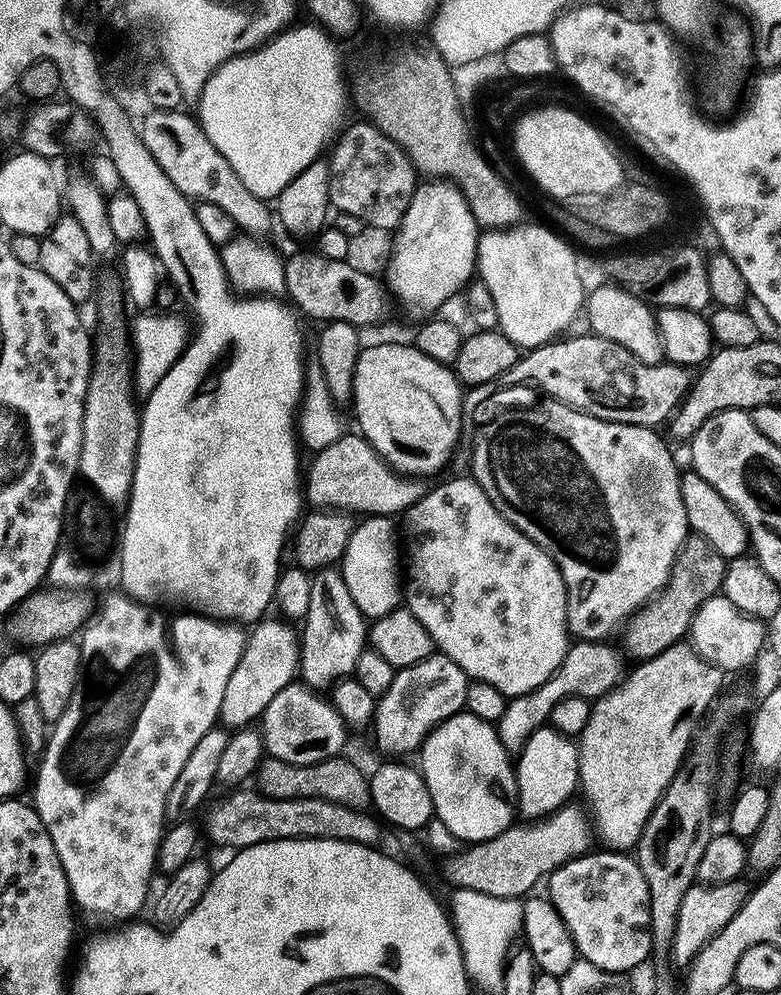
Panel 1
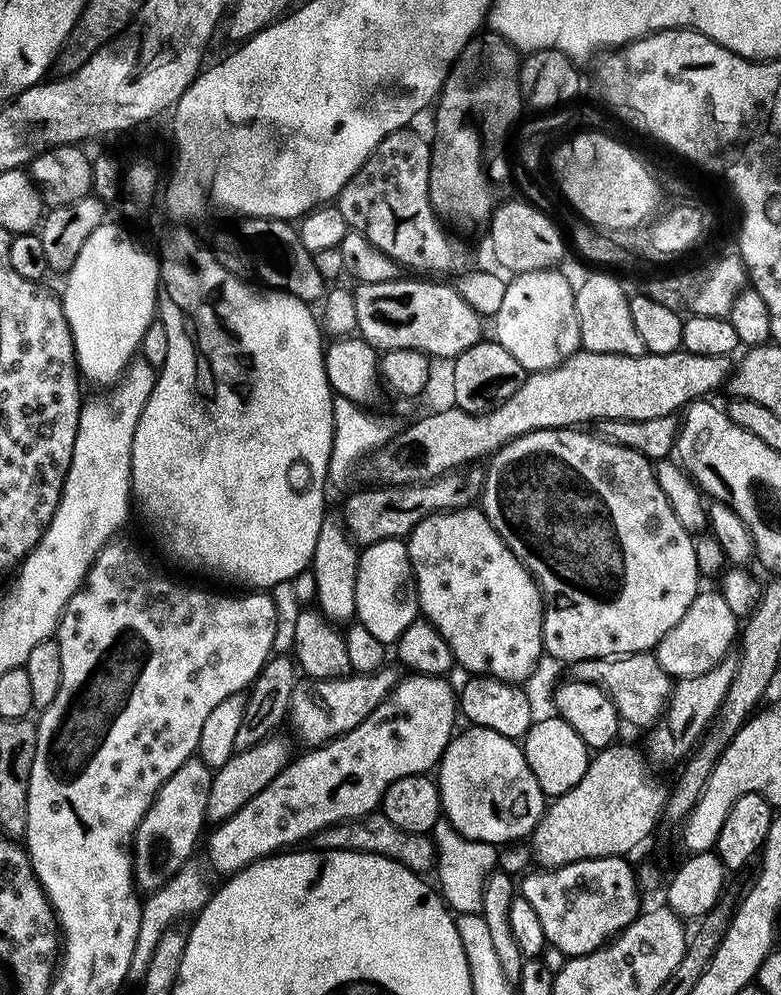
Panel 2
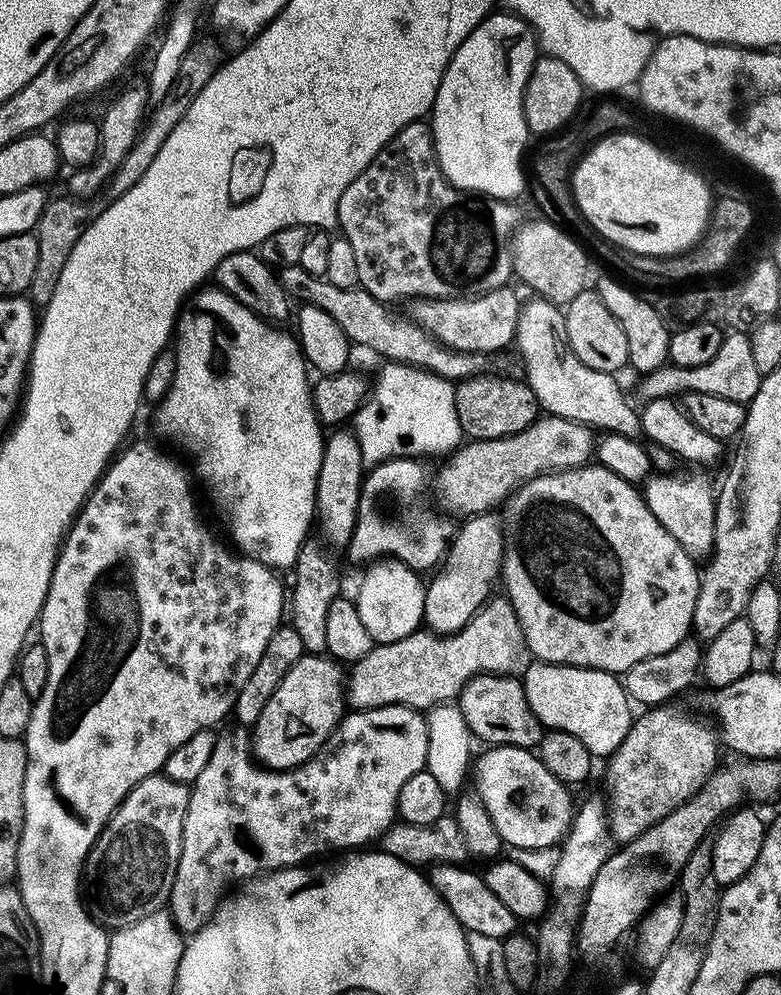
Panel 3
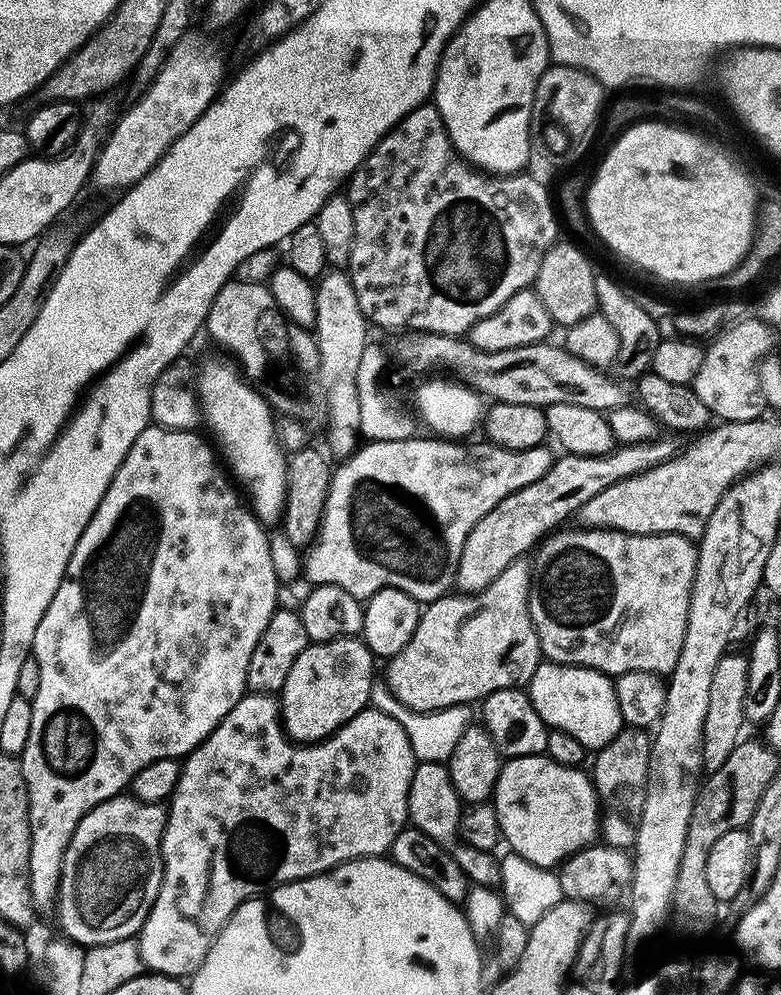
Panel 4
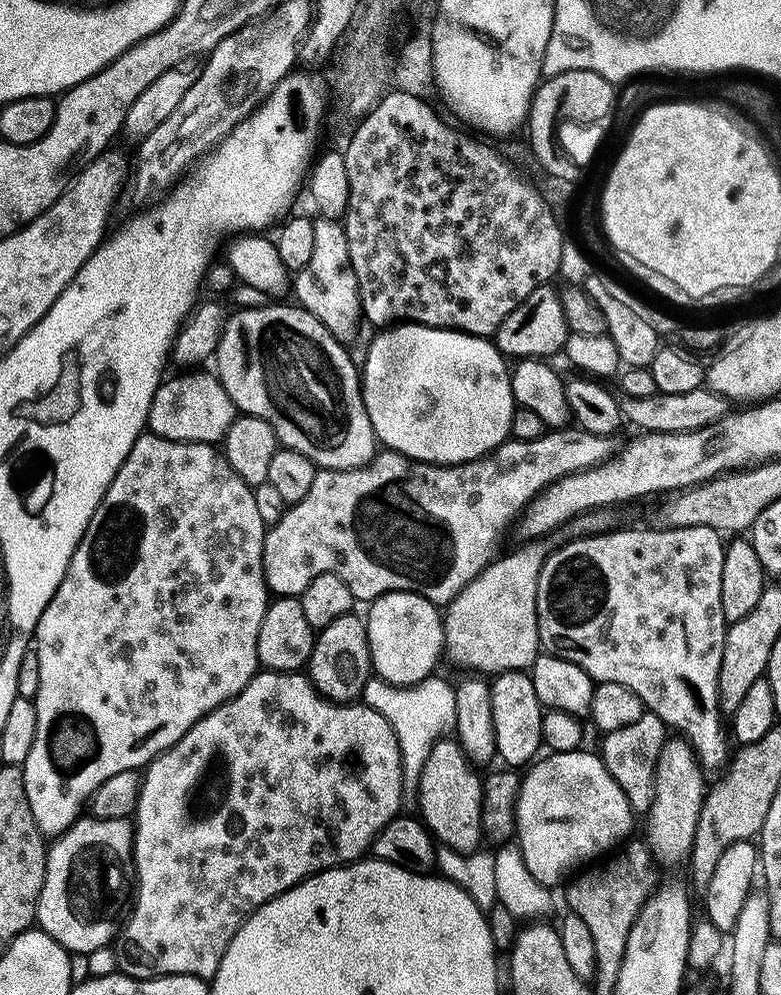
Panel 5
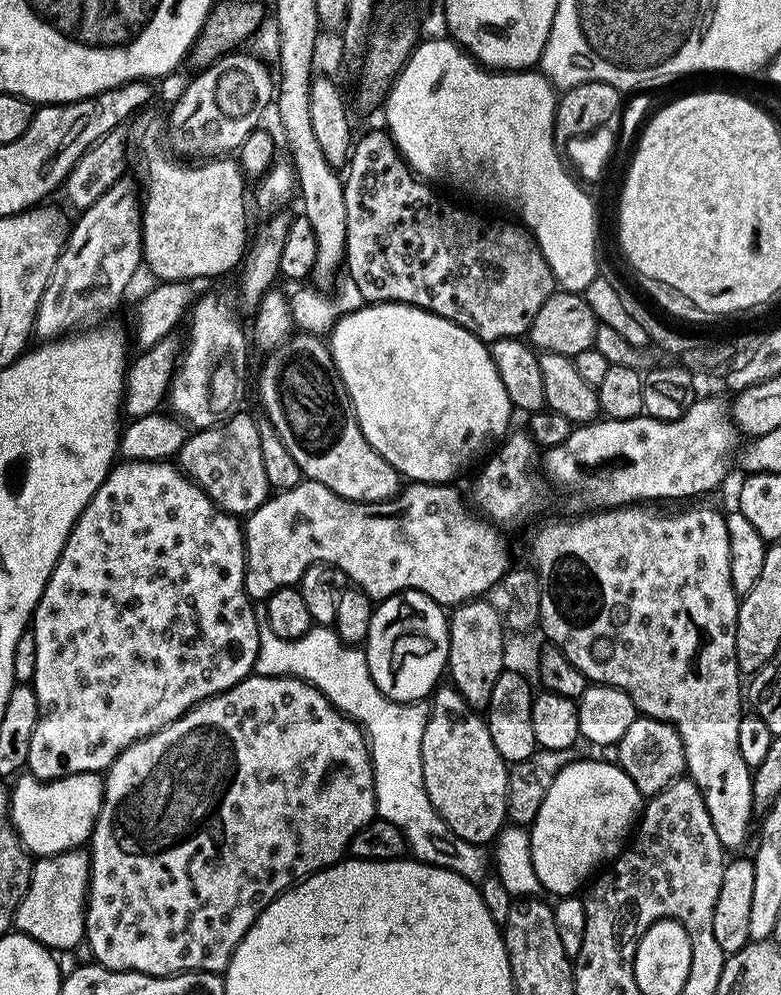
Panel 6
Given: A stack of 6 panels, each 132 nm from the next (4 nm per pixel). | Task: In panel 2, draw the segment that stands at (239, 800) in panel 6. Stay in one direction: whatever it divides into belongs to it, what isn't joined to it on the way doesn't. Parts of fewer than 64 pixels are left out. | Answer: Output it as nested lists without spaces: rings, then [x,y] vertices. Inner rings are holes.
[[[408,674],[397,683],[392,693],[379,704],[354,730],[334,738],[328,744],[305,751],[305,756],[293,759],[246,806],[215,825],[207,833],[208,860],[216,872],[231,874],[240,872],[254,860],[262,860],[281,850],[291,849],[299,840],[315,837],[326,826],[340,824],[344,820],[358,820],[381,807],[384,791],[398,780],[407,776],[422,776],[431,773],[440,763],[440,756],[451,742],[458,725],[458,692],[451,688],[442,676]]]

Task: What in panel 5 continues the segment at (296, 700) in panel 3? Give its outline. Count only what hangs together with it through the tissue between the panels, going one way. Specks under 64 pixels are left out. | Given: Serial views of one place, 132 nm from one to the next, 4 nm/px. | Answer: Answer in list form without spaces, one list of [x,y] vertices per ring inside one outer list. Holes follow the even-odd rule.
[[[349,614],[319,629],[312,656],[306,665],[306,675],[326,700],[337,704],[359,701],[365,695],[365,688],[373,675],[367,623],[361,617],[359,620],[356,614]]]

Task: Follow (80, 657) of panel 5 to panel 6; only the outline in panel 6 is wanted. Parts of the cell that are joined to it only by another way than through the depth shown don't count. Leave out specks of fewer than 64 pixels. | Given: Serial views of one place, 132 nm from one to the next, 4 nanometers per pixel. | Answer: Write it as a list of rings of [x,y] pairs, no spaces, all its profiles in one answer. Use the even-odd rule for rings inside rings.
[[[125,459],[117,463],[72,525],[72,533],[68,535],[58,562],[42,590],[36,609],[32,612],[30,628],[33,638],[36,639],[35,679],[44,680],[44,689],[41,687],[38,692],[40,707],[44,710],[68,709],[64,712],[64,720],[56,712],[50,713],[49,716],[48,713],[41,715],[34,730],[34,738],[30,738],[27,771],[43,774],[48,778],[66,776],[70,772],[91,772],[107,752],[109,757],[119,756],[135,740],[162,730],[170,722],[186,715],[193,704],[201,704],[209,696],[217,696],[224,689],[247,680],[253,675],[262,635],[262,628],[256,625],[256,612],[252,608],[255,608],[253,601],[249,600],[244,592],[244,529],[241,521],[232,513],[217,508],[216,503],[191,478],[185,476],[175,463],[167,459]],[[79,704],[85,704],[88,709],[84,712],[84,721],[76,724],[76,712],[72,708],[78,707]],[[64,724],[68,728],[73,727],[72,736],[76,739],[73,744],[63,744],[60,741],[60,731],[63,730]]]

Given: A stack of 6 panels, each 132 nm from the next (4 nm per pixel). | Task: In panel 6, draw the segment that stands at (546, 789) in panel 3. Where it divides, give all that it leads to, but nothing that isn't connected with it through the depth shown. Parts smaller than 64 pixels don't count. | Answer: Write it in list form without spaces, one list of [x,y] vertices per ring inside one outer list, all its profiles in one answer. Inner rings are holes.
[[[569,759],[550,782],[542,798],[542,806],[530,825],[532,836],[527,837],[528,846],[532,849],[534,874],[538,878],[541,889],[545,893],[553,892],[556,898],[575,897],[580,892],[579,888],[583,889],[589,877],[601,867],[599,864],[603,860],[608,862],[620,855],[626,840],[624,827],[632,828],[639,821],[643,813],[643,805],[643,793],[634,785],[633,779],[620,769],[618,763]]]

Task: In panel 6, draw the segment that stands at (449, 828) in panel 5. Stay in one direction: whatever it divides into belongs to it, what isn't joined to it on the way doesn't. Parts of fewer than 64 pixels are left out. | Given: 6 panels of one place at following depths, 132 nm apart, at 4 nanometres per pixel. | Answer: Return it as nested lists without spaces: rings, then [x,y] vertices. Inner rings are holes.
[[[437,687],[430,697],[432,712],[427,713],[422,734],[422,772],[424,789],[432,799],[432,806],[441,814],[460,812],[476,800],[476,836],[475,843],[488,846],[501,835],[500,827],[506,824],[508,815],[508,777],[509,765],[498,754],[490,738],[490,730],[483,715],[477,714],[464,703],[462,694],[455,687]]]

